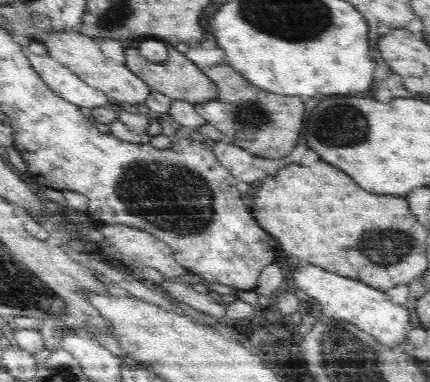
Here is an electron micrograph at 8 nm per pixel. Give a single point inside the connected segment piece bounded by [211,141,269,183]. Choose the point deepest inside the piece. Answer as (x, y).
(239, 162)

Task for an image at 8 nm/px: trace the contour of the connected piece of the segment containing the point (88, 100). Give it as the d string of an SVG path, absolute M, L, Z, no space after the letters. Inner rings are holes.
M45 51L42 54L26 53L34 70L56 95L79 107L98 108L108 106L108 95L88 86L77 74L60 64Z

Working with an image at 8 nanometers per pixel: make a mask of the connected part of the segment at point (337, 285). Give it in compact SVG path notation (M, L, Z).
M302 263L293 274L294 284L306 292L311 300L317 300L323 314L358 326L386 346L406 343L407 334L412 328L408 307L392 303L386 291L372 287L362 279L324 270L324 267L316 266L315 263Z

